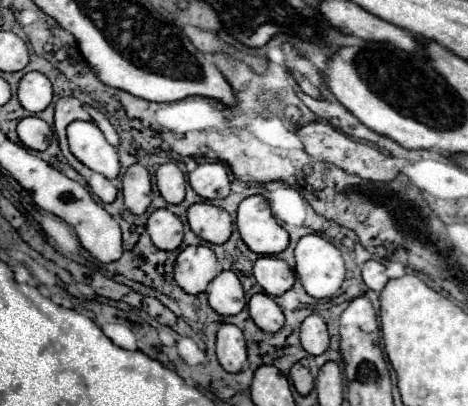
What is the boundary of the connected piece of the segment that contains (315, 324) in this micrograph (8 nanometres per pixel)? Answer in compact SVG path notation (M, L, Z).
M310 315L300 327L300 343L310 355L322 355L328 349L328 331L320 315Z

